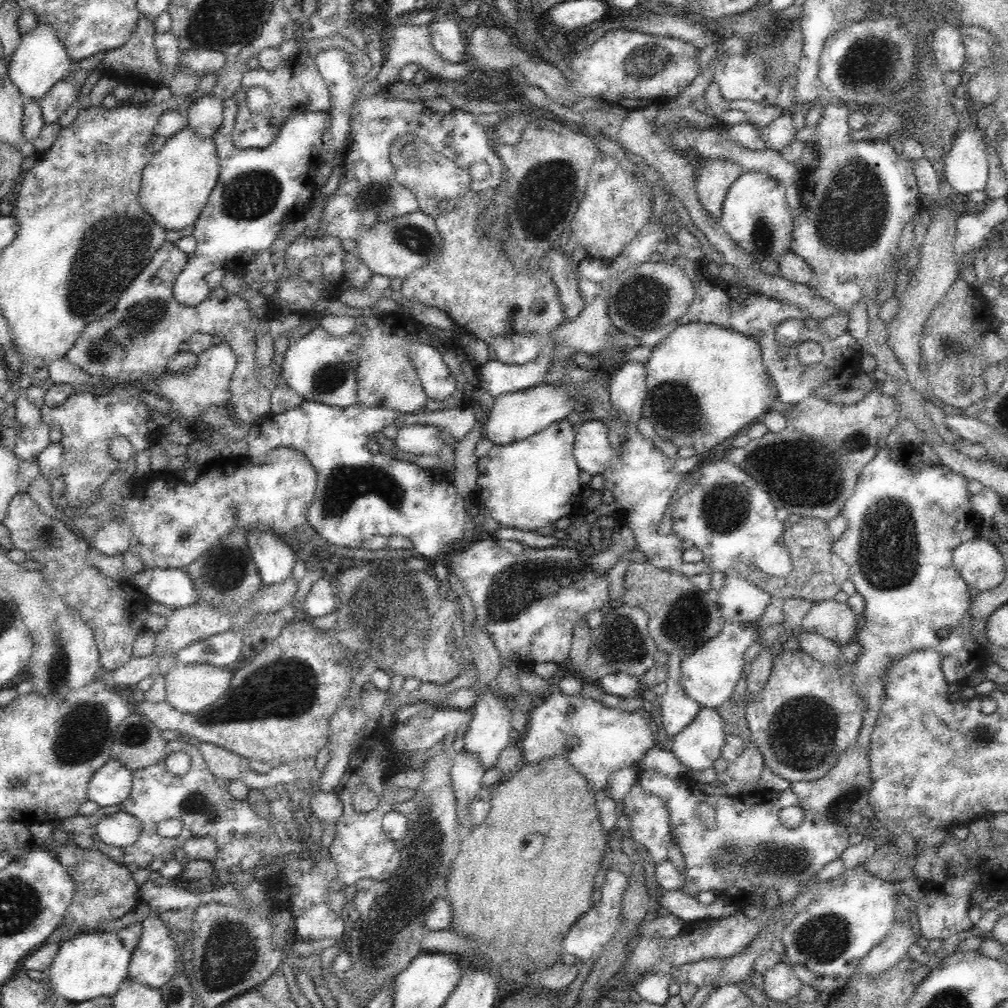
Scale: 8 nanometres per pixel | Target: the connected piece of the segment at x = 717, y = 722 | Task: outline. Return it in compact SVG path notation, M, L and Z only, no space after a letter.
M701 708L696 718L674 737L671 751L682 764L691 768L692 773L712 767L712 764L720 758L726 736L725 730L722 729L724 728L723 722L717 709Z

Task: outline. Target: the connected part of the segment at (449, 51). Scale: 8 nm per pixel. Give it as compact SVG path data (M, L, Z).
M450 15L446 20L435 20L430 26L432 47L450 63L461 62L466 52L467 40L460 25L458 19Z

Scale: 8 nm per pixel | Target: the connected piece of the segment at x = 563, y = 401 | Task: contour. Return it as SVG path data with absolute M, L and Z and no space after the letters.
M536 386L526 390L509 392L495 398L489 417L483 427L483 437L491 440L493 444L510 444L514 441L524 440L545 428L556 420L564 420L570 412L574 411L574 401L568 397L566 389L556 386Z

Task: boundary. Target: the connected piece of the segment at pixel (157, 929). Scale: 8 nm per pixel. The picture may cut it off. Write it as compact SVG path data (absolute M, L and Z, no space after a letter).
M150 916L141 922L142 932L136 948L131 952L130 966L127 979L148 988L162 989L176 972L176 940L170 934L169 925L152 920Z

